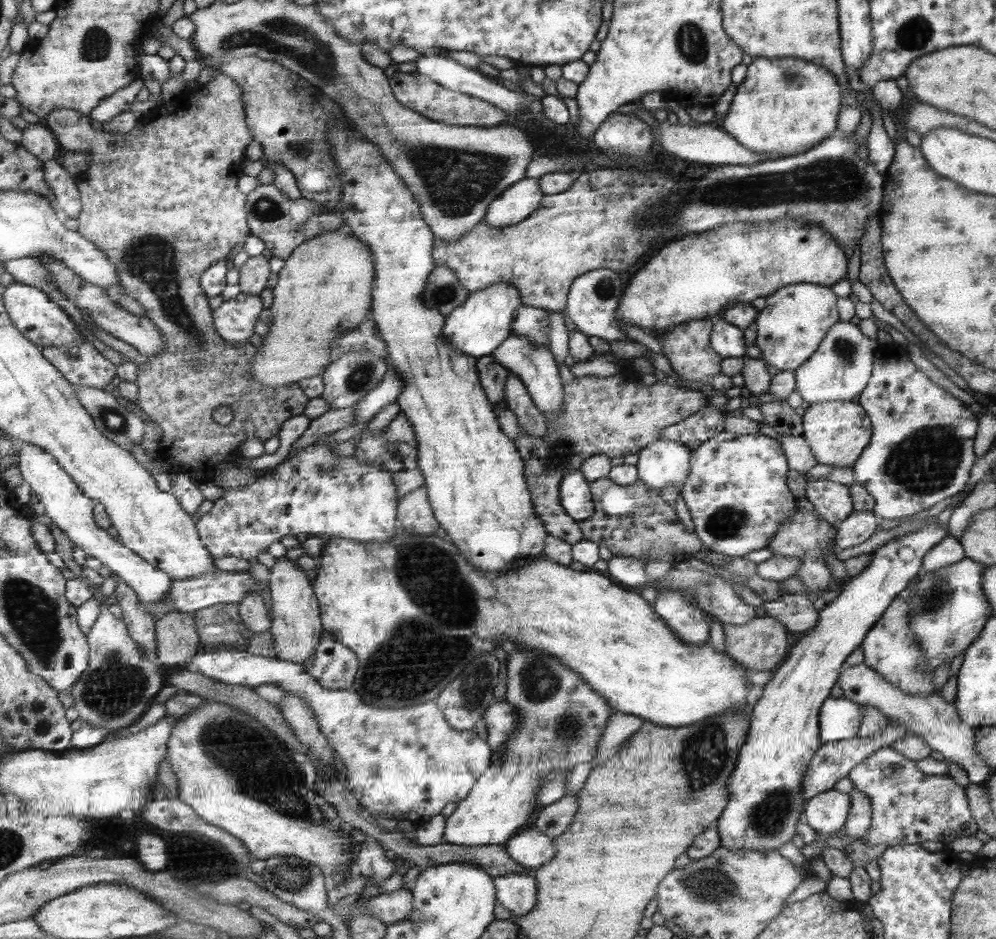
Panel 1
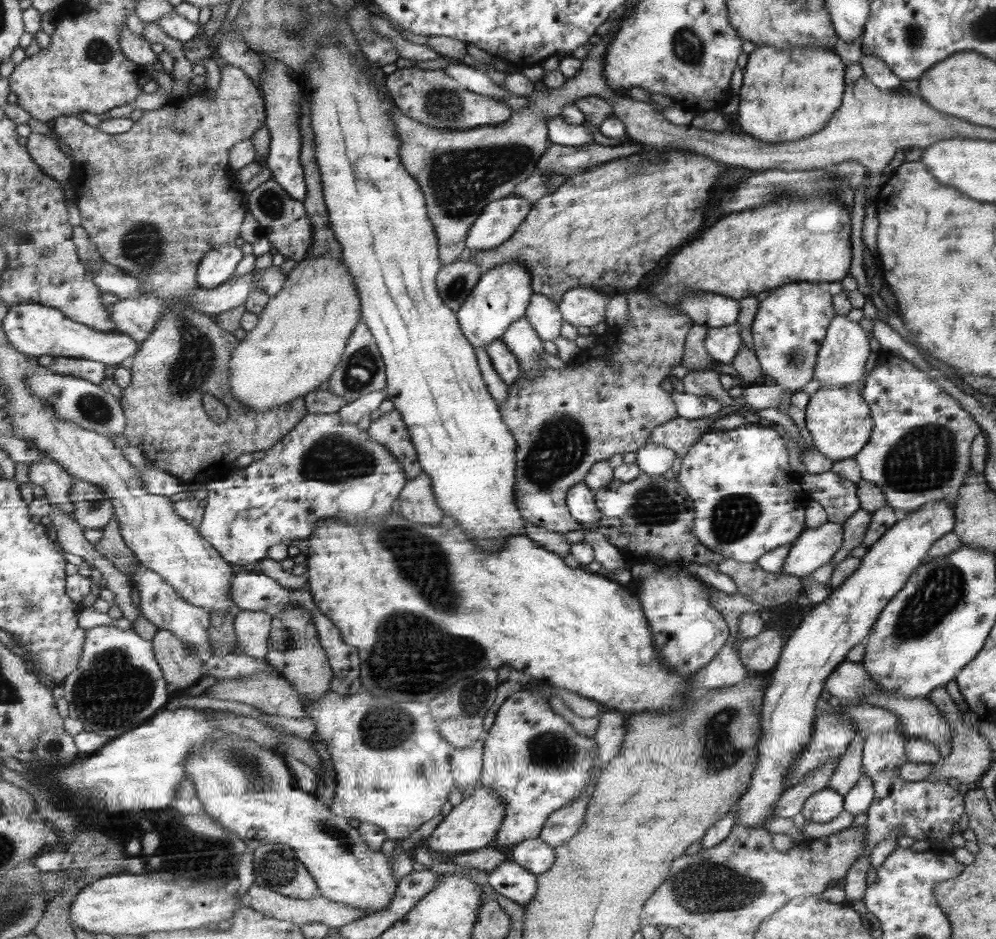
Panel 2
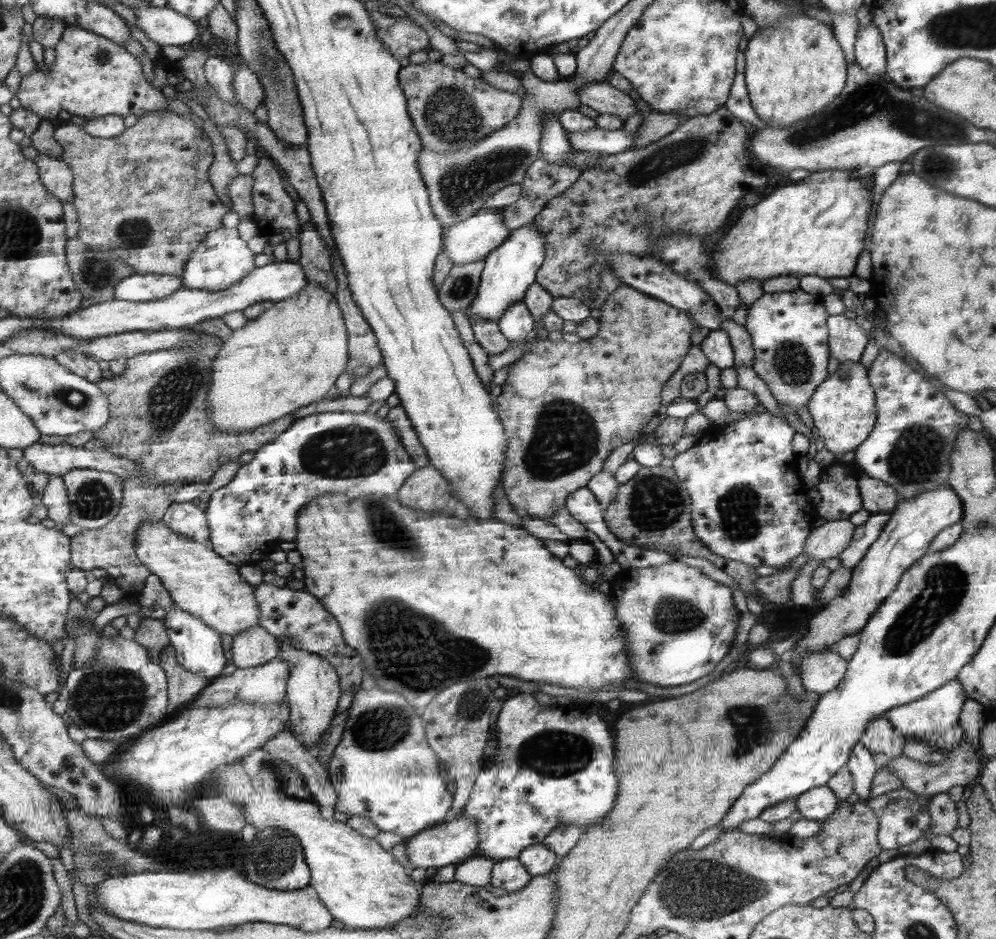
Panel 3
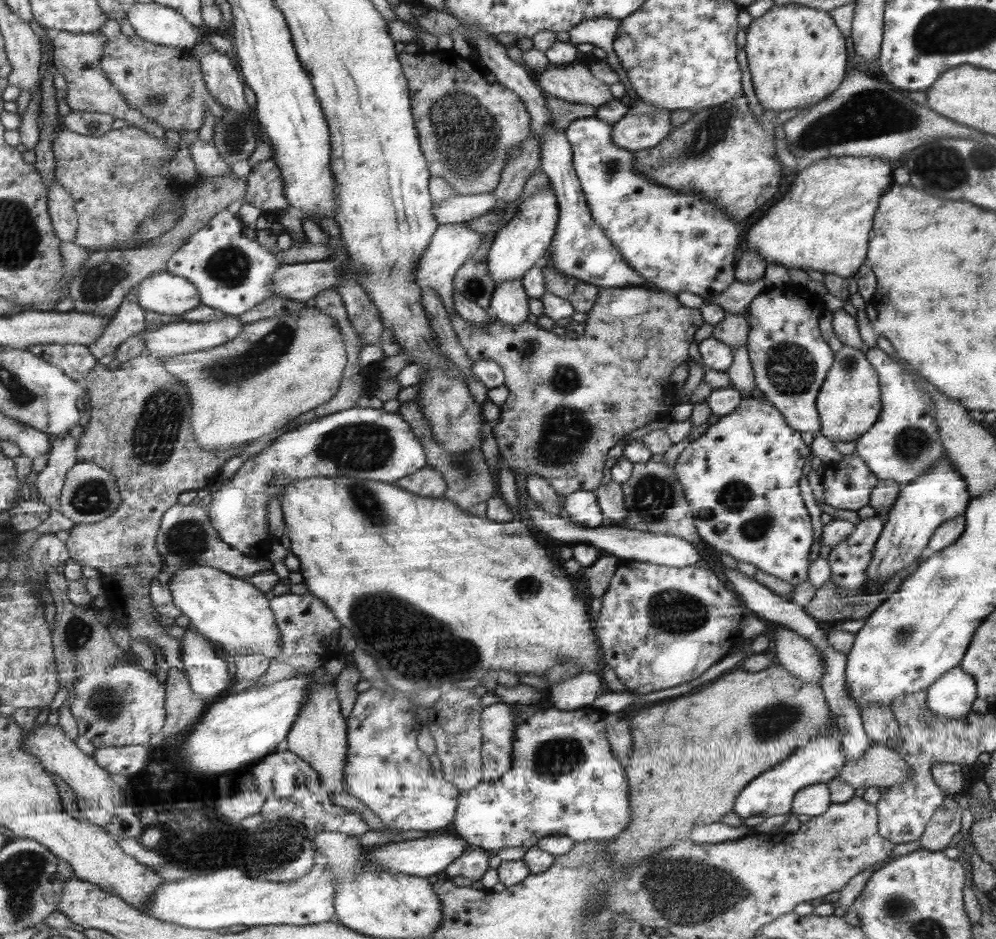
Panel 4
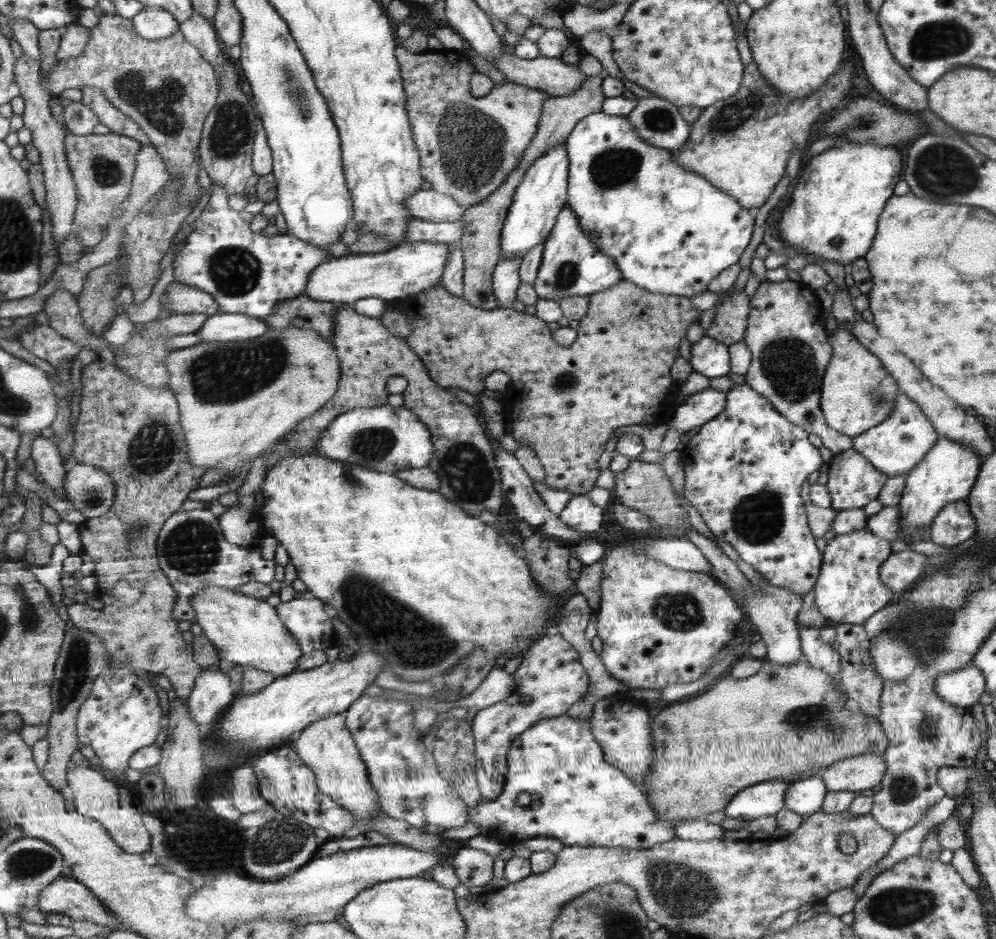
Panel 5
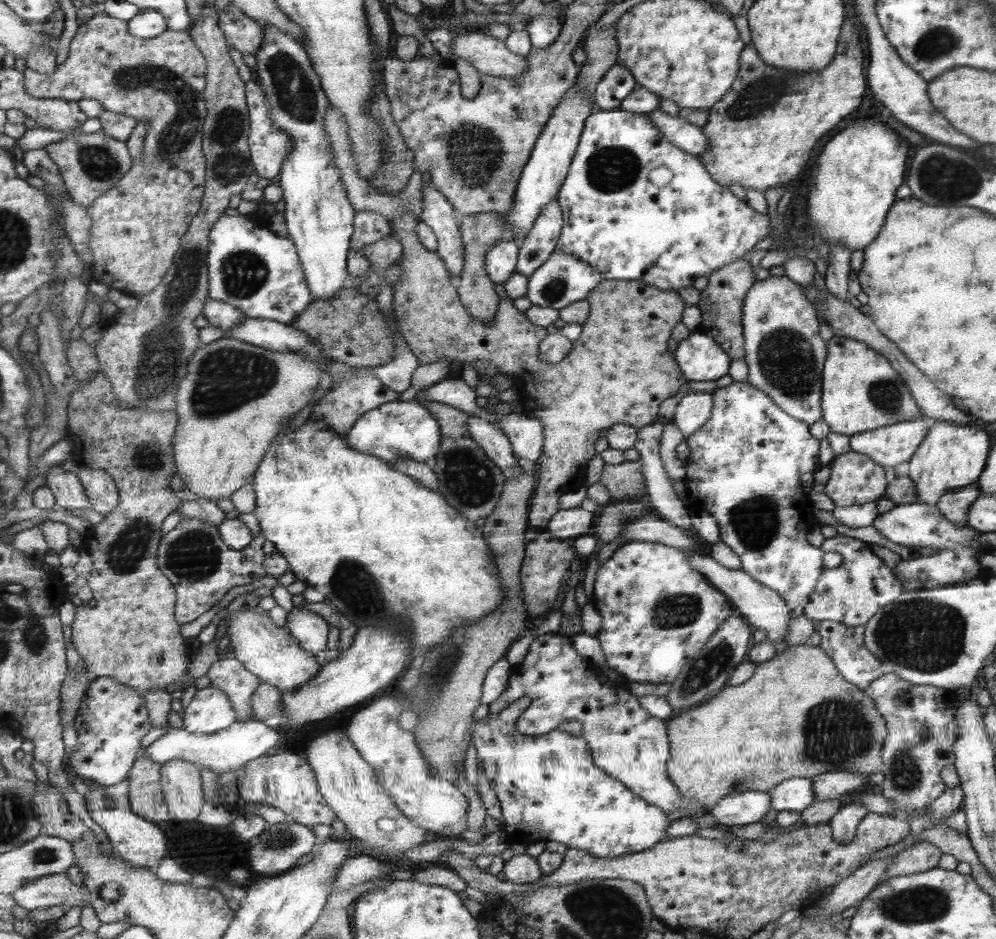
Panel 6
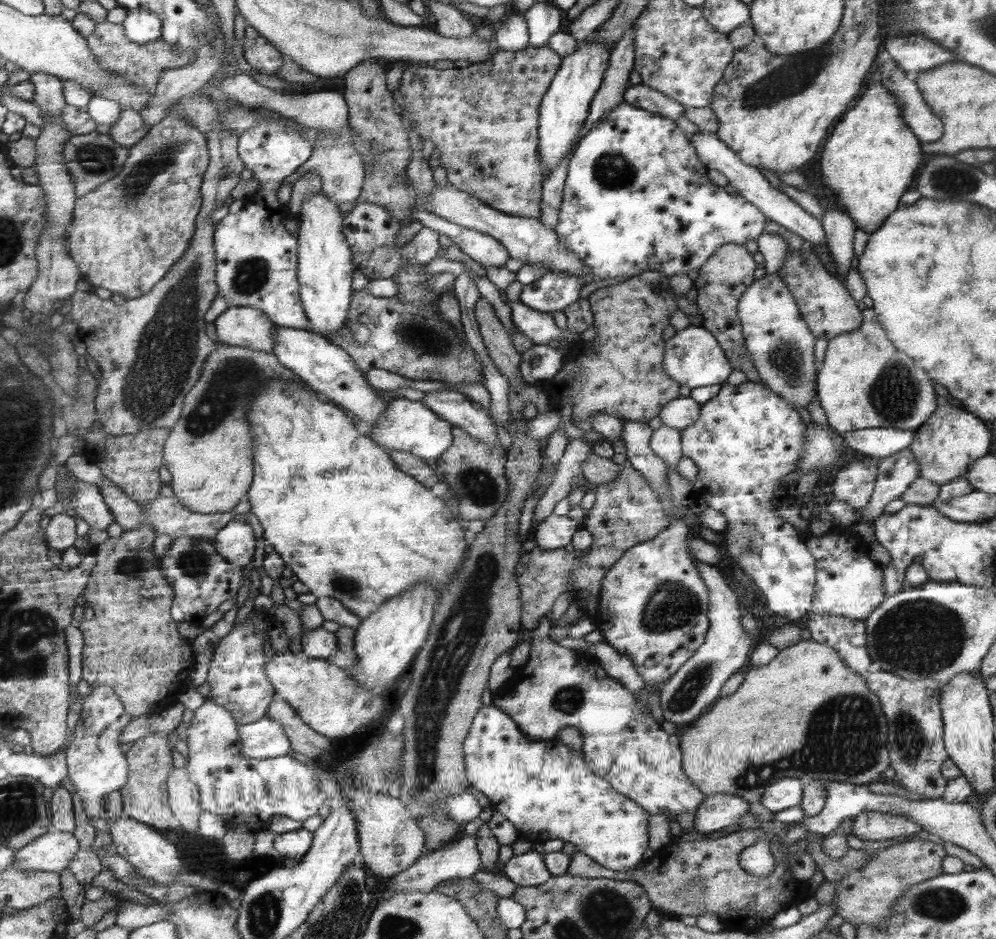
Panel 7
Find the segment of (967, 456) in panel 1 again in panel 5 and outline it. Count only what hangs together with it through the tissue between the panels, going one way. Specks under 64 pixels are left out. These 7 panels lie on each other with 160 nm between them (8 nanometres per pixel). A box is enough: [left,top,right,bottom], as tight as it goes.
[852,390,939,477]

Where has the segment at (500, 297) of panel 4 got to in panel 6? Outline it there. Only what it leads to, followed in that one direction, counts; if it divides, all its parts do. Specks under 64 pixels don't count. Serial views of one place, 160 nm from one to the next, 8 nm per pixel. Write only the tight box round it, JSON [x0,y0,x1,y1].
[485,240,518,285]

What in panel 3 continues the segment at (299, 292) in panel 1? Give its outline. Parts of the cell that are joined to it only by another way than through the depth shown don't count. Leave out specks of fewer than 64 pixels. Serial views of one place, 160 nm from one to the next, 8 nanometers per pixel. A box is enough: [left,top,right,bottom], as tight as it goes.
[209,283,350,433]

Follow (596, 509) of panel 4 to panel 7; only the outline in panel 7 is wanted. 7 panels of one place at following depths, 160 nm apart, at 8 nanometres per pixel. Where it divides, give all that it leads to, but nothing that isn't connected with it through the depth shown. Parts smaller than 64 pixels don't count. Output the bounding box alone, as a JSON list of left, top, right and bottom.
[535,513,583,551]

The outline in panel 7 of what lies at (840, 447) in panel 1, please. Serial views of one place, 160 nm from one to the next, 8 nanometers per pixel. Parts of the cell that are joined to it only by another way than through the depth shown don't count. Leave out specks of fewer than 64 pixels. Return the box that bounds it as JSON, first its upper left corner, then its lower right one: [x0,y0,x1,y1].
[817,307,938,434]

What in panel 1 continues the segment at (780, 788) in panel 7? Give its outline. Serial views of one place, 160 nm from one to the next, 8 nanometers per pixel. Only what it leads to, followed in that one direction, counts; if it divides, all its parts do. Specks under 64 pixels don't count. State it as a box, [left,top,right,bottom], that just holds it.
[804,789,851,836]

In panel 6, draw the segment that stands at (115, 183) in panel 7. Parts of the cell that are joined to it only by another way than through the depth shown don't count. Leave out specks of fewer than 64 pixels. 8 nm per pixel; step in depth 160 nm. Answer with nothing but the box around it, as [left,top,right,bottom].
[23,9,208,299]

